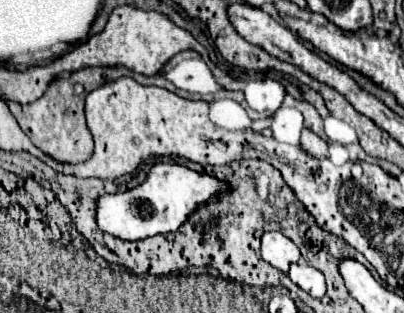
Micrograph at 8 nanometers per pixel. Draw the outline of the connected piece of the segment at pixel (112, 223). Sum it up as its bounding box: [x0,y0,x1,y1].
[98,164,230,240]

